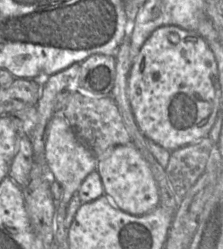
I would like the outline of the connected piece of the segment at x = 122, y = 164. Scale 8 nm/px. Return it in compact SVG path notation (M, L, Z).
M133 143L118 145L99 158L96 171L101 177L104 195L122 211L140 216L159 205L158 187L151 167Z

